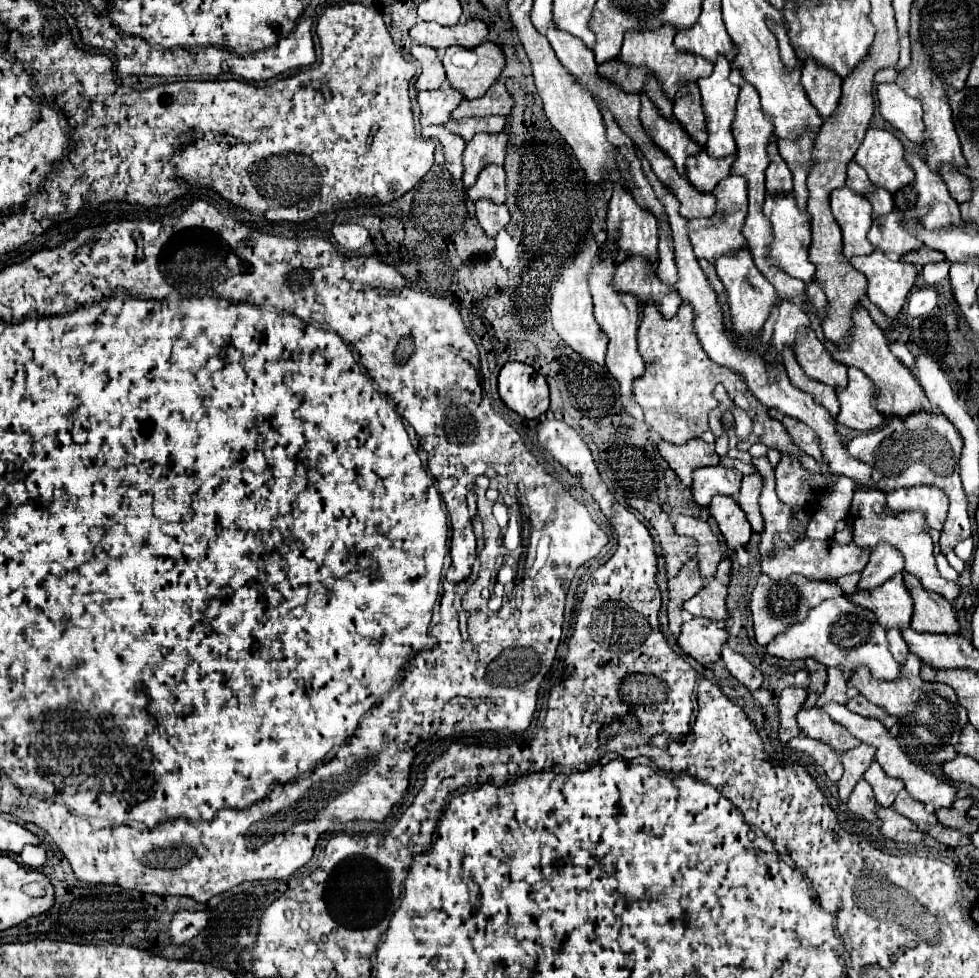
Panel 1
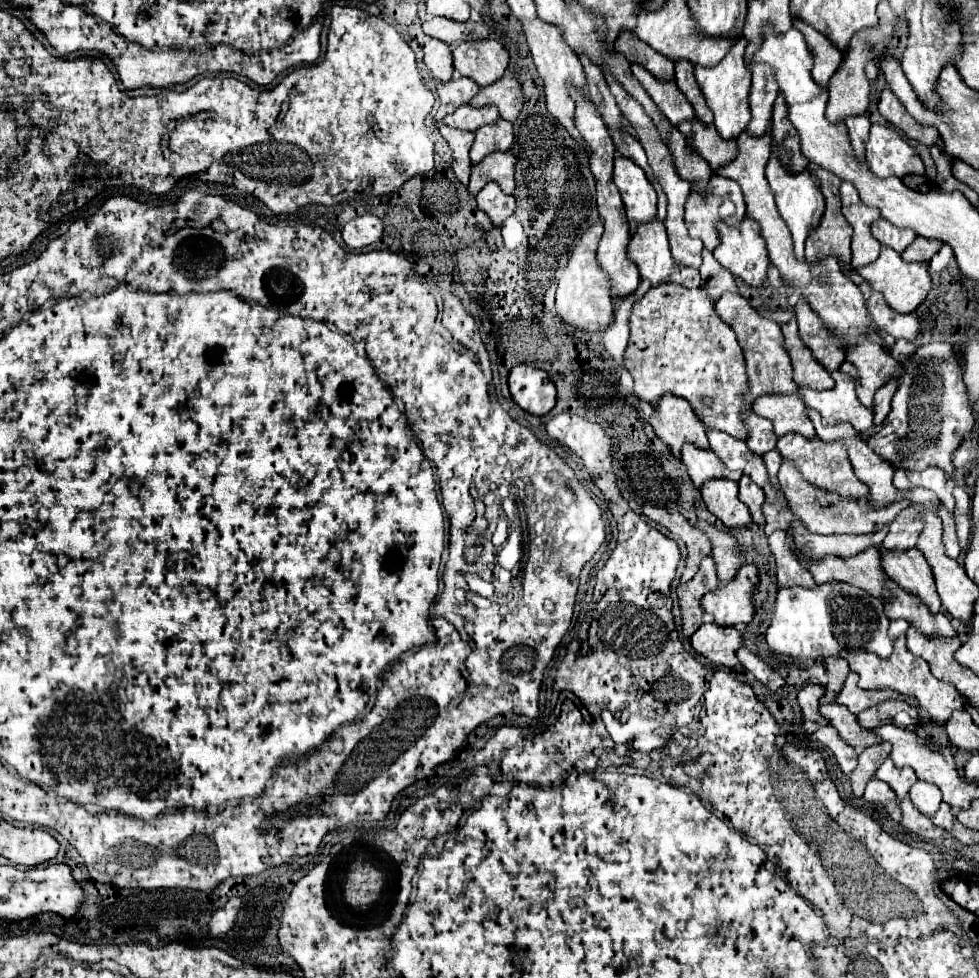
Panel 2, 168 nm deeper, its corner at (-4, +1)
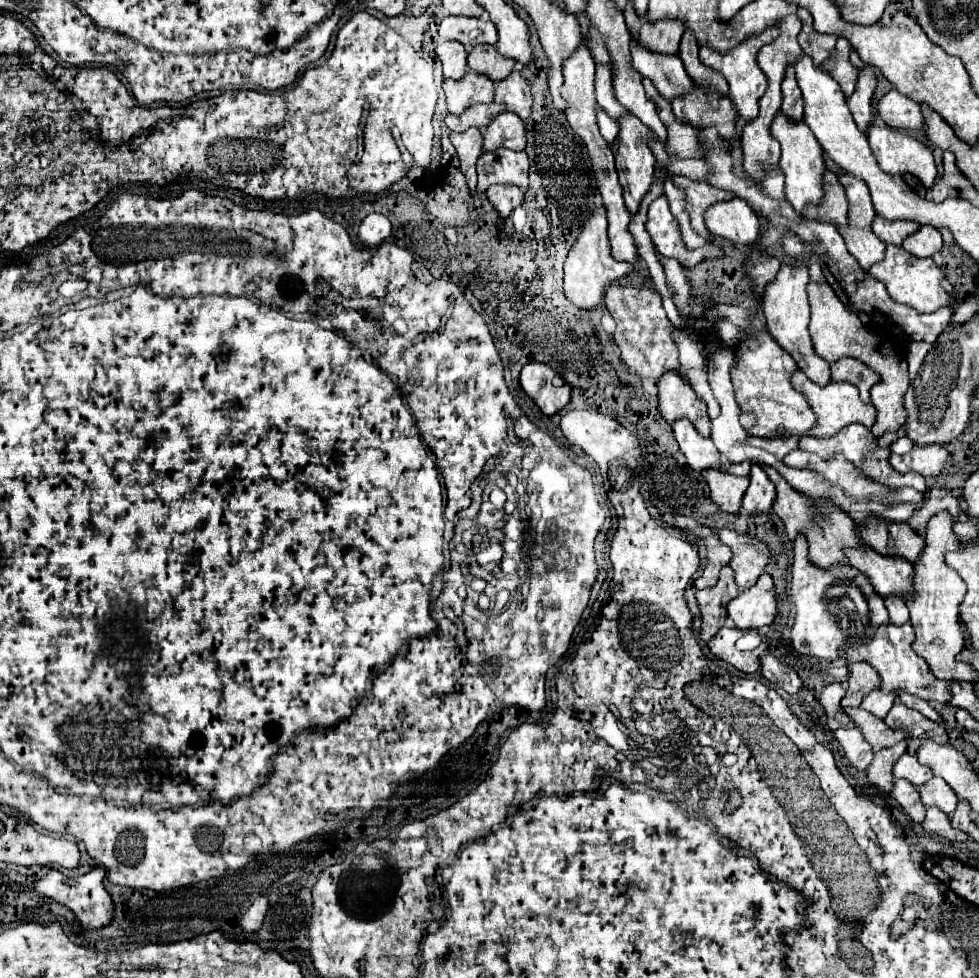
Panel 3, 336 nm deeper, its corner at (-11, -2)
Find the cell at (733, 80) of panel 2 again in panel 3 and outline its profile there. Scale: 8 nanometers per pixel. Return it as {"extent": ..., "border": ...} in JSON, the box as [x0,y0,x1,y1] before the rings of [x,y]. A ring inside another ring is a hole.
{"extent":[699,25,779,121],"border":[[[773,25],[773,27],[767,27],[767,31],[761,31],[761,33],[757,33],[757,35],[749,35],[745,41],[741,41],[737,47],[733,47],[733,49],[727,51],[727,53],[721,53],[721,51],[709,47],[709,45],[705,45],[705,47],[699,49],[701,61],[703,61],[705,65],[709,65],[709,67],[721,71],[721,73],[725,75],[725,79],[727,79],[727,83],[729,83],[729,97],[731,97],[733,105],[739,109],[739,115],[741,115],[745,121],[751,121],[751,119],[757,117],[757,113],[759,113],[759,103],[757,103],[757,101],[759,101],[759,97],[761,97],[761,95],[765,93],[765,89],[767,89],[767,77],[763,75],[763,71],[761,71],[759,65],[757,65],[757,51],[759,51],[763,45],[771,43],[777,35],[779,35],[779,27]]]}

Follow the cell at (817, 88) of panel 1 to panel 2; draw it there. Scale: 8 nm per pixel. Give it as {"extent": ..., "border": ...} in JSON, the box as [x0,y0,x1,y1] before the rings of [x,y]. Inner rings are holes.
{"extent":[794,20,842,88],"border":[[[794,20],[794,26],[804,34],[806,44],[814,56],[814,68],[812,68],[814,82],[822,88],[828,88],[832,74],[838,70],[842,62],[842,52],[836,50],[836,46],[828,42],[828,38],[824,38],[822,34],[816,34],[816,30],[812,30],[812,26],[808,26],[806,22]]]}

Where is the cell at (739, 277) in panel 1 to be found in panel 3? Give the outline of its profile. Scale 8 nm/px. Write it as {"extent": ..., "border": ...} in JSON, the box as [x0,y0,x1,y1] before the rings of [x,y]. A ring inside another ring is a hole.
{"extent":[703,197,761,247],"border":[[[733,197],[731,201],[711,205],[703,217],[711,235],[723,237],[735,247],[759,243],[761,223],[745,199]]]}

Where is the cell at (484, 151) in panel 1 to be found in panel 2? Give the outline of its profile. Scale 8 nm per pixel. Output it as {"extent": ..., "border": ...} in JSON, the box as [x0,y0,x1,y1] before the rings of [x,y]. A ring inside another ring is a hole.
{"extent":[470,118,514,164],"border":[[[500,118],[496,124],[488,124],[476,130],[476,140],[470,150],[470,160],[472,164],[478,164],[484,156],[492,152],[508,152],[512,142],[514,142],[512,124]]]}

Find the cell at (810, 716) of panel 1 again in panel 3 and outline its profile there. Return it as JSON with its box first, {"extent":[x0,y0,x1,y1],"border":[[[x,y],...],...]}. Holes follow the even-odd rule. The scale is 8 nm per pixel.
{"extent":[845,707,907,751],"border":[[[849,707],[845,709],[845,713],[857,723],[857,727],[863,731],[865,741],[877,751],[877,749],[885,749],[891,747],[895,743],[899,743],[901,739],[907,737],[907,733],[903,731],[895,731],[891,727],[887,727],[887,723],[879,717],[875,717],[873,713],[867,713],[861,707]]]}

